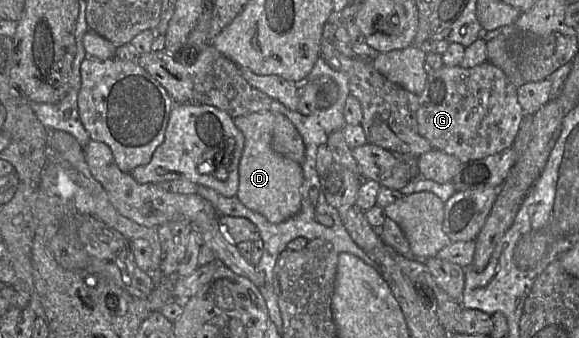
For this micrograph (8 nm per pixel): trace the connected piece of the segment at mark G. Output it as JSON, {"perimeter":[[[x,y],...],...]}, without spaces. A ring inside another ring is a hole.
{"perimeter":[[[488,61],[473,68],[442,66],[428,75],[425,88],[419,95],[417,123],[420,134],[430,142],[433,149],[456,157],[461,164],[483,159],[512,147],[523,117],[524,111],[518,102],[517,88],[500,68]]]}

